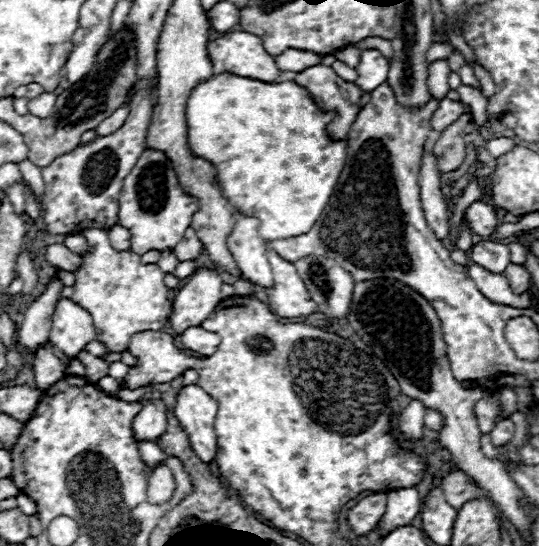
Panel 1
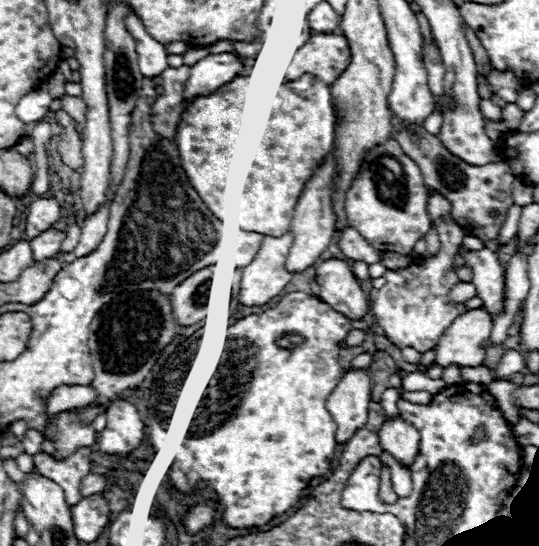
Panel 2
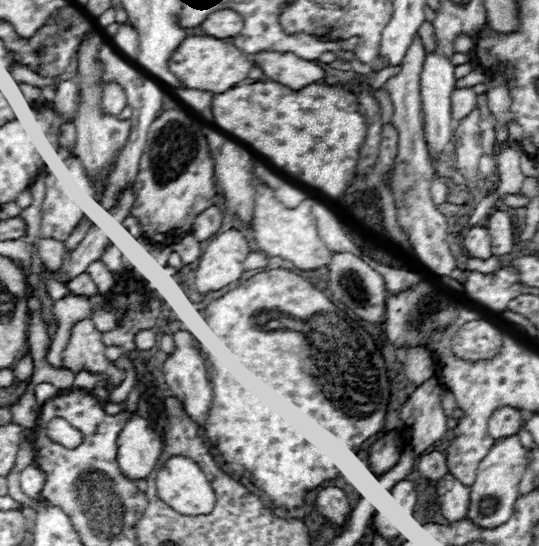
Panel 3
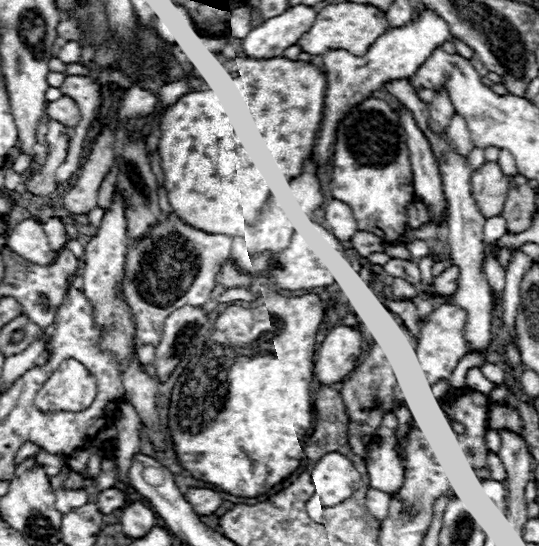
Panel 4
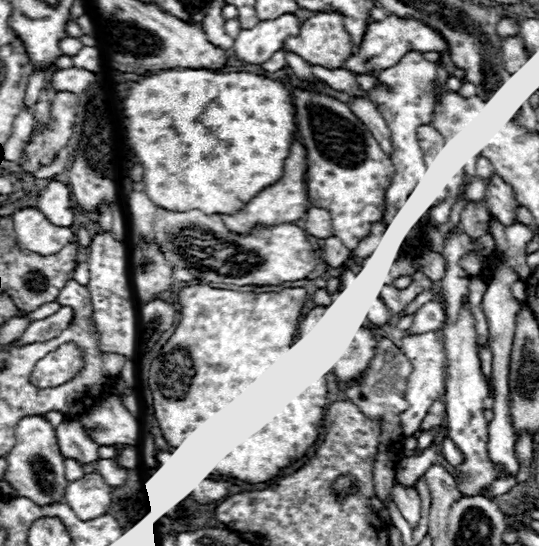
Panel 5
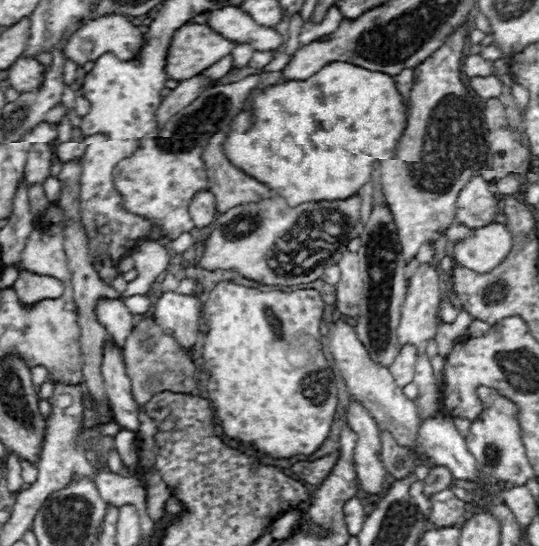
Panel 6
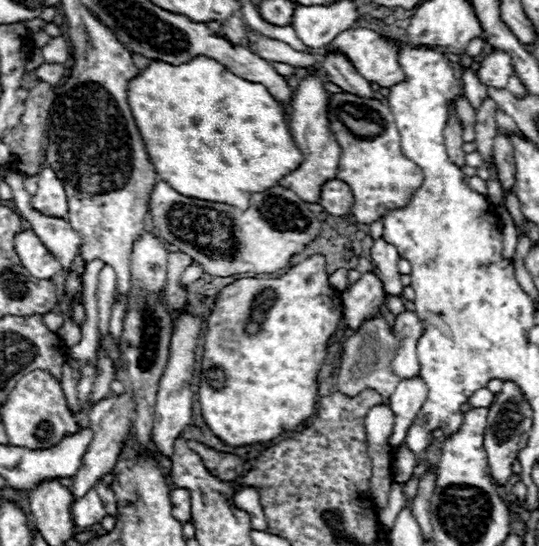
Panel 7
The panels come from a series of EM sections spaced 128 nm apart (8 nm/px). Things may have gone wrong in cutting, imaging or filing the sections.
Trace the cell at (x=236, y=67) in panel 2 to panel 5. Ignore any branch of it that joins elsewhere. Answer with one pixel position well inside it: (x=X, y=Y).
(x=256, y=46)

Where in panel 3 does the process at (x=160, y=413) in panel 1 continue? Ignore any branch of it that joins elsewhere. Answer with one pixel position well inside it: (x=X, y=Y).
(x=138, y=446)

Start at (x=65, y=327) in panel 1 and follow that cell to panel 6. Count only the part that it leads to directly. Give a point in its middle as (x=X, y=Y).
(x=118, y=388)

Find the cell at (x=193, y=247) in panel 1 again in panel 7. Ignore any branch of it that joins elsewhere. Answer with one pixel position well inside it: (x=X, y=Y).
(x=335, y=197)

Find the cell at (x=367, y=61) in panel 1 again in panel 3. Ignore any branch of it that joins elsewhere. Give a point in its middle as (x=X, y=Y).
(x=408, y=11)

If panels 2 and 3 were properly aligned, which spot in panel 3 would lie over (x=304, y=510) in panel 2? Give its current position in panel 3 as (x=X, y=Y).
(x=244, y=513)

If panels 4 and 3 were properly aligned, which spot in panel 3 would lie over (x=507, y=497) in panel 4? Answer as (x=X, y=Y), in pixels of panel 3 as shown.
(x=29, y=506)

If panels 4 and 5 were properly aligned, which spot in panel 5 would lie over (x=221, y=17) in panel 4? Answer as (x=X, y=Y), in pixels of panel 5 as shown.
(x=196, y=9)

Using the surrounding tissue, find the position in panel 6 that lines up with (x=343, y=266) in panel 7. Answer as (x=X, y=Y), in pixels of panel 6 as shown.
(x=197, y=268)

